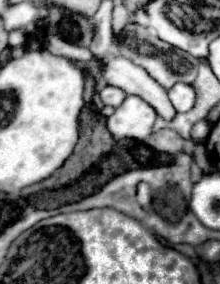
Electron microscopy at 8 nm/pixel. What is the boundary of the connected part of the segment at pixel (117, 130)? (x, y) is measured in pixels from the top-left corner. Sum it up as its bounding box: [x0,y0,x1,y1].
[106,96,156,138]

